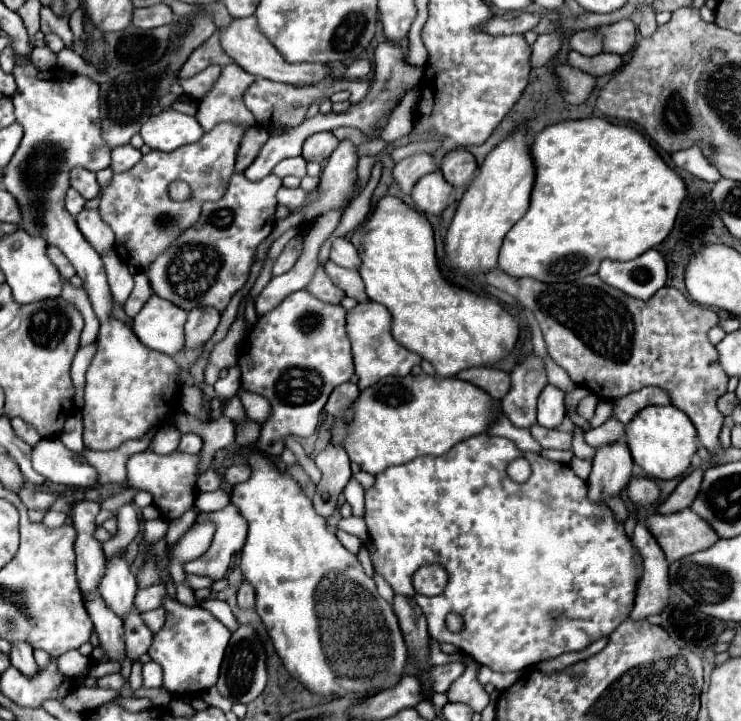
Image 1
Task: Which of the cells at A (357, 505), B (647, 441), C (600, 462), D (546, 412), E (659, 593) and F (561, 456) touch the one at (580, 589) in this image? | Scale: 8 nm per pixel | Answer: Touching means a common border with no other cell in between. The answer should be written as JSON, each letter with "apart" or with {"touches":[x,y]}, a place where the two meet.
{"A":{"touches":[364,503]},"B":"apart","C":{"touches":[588,496]},"D":"apart","E":{"touches":[639,575]},"F":{"touches":[551,460]}}

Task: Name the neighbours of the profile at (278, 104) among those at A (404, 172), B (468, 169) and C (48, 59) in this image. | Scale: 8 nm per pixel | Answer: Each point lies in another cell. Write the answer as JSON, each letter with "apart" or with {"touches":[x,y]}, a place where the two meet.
{"A":"apart","B":"apart","C":"apart"}

